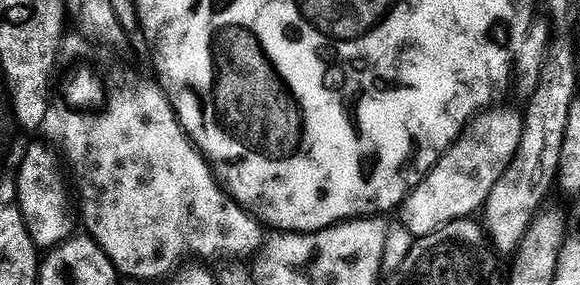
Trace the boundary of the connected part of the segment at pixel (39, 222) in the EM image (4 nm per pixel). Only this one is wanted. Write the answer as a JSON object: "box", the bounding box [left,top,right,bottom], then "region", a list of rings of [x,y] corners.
{"box":[16,146,74,248],"region":[[[48,146],[30,147],[20,162],[20,179],[16,182],[16,190],[20,193],[18,205],[25,220],[25,227],[40,248],[55,248],[69,241],[74,234],[72,210],[68,207],[68,190],[64,187],[63,176],[60,175],[61,159],[57,151],[53,150]]]}

